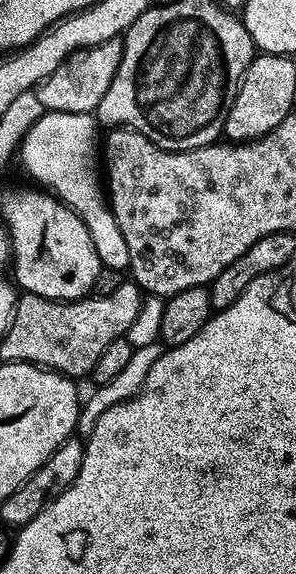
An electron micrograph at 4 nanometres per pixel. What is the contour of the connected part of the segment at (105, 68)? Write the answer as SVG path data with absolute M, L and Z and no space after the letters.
M119 39L73 53L37 90L43 110L68 115L97 114L100 103L104 103L104 95L108 95L108 87L112 87L112 79L116 79L116 71L120 71L125 46L125 40Z

